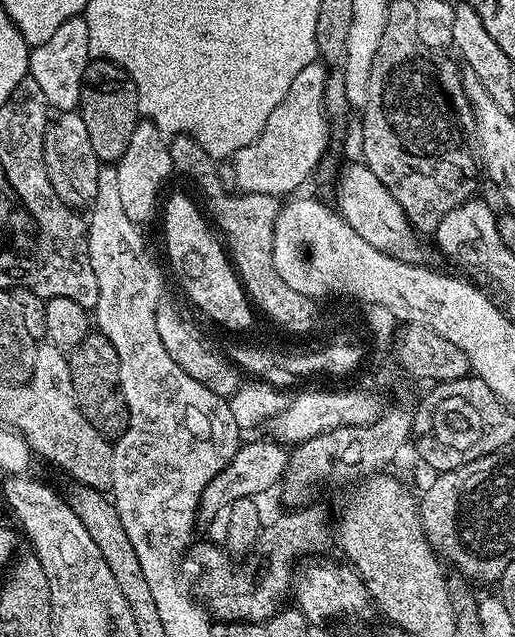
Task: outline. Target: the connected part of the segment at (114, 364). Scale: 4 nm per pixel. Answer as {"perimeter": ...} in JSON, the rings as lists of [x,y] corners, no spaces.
{"perimeter":[[[92,331],[75,349],[69,350],[72,391],[84,419],[100,431],[107,439],[117,439],[124,435],[128,427],[130,412],[120,387],[120,359],[116,347],[102,333]]]}

